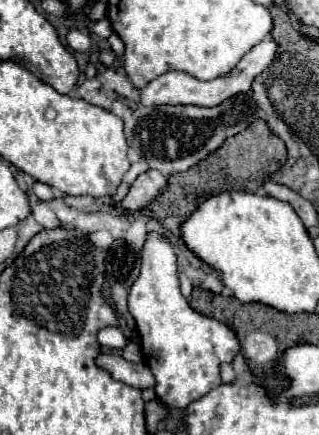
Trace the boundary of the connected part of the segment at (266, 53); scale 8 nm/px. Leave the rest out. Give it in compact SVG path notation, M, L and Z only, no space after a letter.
M268 35L264 41L260 41L256 47L252 47L230 73L226 73L222 77L216 77L212 81L198 81L198 79L194 79L194 77L190 77L190 75L186 75L182 71L164 73L164 75L152 79L140 91L140 101L142 101L142 105L200 105L200 107L220 105L228 97L248 91L252 81L254 81L254 77L258 77L272 63L276 51L278 51L278 43L274 41L272 35Z

